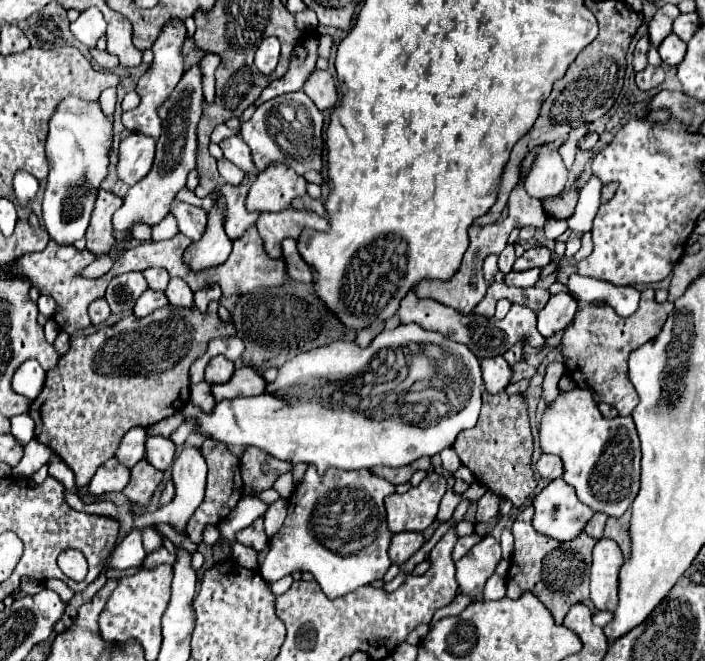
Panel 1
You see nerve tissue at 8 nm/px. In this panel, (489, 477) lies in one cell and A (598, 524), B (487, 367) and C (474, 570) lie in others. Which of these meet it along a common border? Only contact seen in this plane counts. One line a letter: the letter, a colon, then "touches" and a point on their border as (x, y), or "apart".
A: apart
B: touches (493, 393)
C: apart

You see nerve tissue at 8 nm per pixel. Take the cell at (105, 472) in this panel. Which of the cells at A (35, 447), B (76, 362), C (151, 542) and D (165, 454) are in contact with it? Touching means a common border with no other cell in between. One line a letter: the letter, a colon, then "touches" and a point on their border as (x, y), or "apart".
A: apart
B: touches (96, 471)
C: apart
D: apart

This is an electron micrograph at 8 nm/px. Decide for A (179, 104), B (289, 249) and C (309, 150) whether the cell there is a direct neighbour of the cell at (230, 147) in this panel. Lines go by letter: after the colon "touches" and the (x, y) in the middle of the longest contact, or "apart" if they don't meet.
A: apart
B: apart
C: touches (249, 151)

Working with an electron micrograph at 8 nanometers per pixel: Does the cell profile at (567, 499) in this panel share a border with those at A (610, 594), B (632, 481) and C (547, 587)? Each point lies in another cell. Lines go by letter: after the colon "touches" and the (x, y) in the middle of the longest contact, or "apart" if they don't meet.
A: apart
B: touches (576, 494)
C: touches (547, 534)

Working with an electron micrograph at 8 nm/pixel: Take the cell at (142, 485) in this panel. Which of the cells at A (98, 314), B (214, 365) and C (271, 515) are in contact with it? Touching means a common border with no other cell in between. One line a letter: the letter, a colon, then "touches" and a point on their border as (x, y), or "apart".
A: apart
B: apart
C: apart

